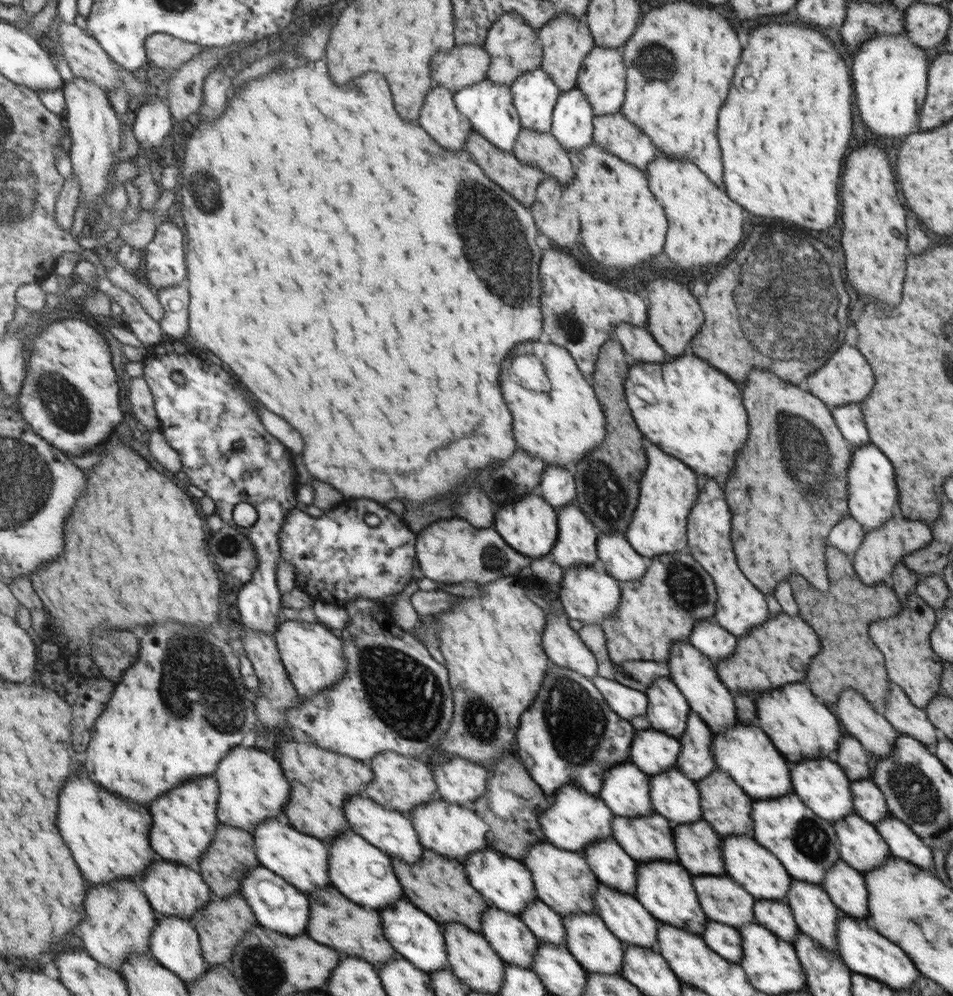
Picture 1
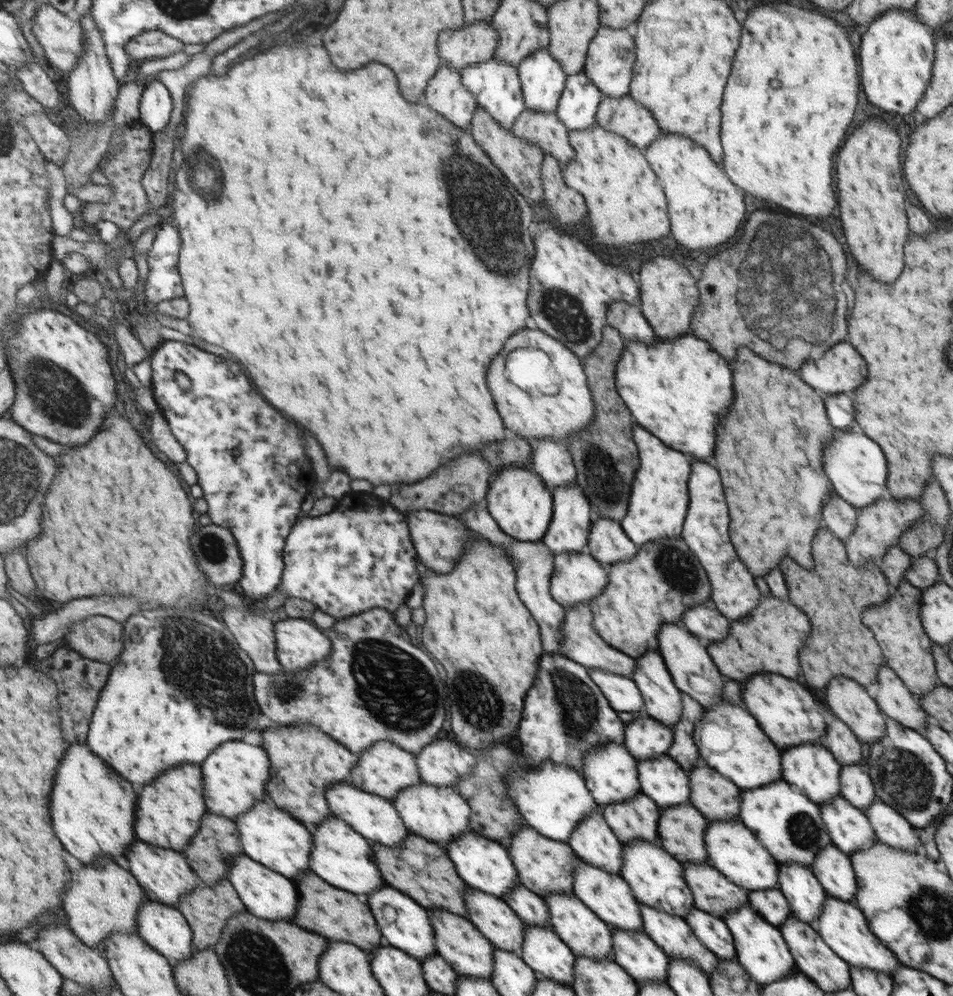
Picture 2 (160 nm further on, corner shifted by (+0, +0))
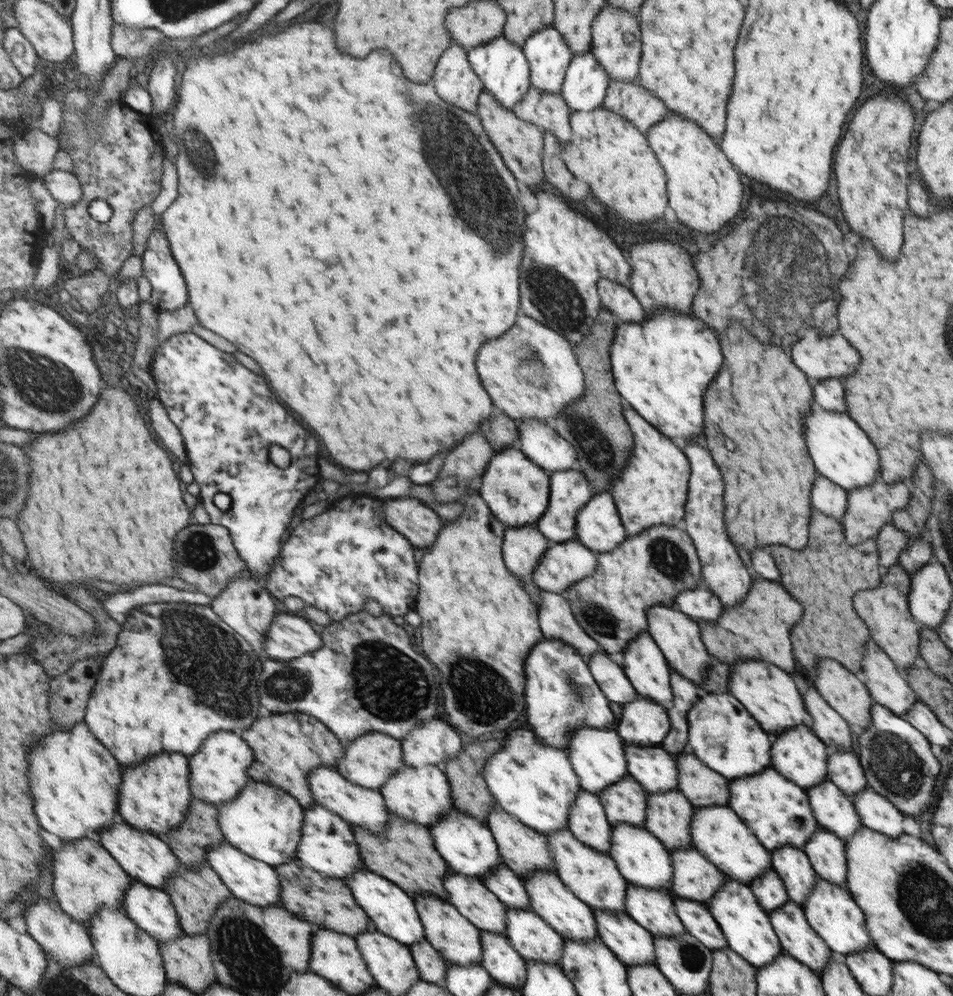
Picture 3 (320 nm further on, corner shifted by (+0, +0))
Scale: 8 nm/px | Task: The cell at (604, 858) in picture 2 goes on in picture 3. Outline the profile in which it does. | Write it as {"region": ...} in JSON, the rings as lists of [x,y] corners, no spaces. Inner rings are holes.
{"region":[[[582,789],[568,812],[568,829],[578,841],[607,853],[611,844],[611,825],[597,794]]]}

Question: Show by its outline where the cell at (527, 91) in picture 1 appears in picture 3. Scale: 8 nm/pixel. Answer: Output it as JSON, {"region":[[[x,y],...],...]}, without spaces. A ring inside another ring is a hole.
{"region":[[[551,24],[529,36],[521,49],[529,67],[530,86],[543,94],[560,94],[572,59],[560,32]]]}

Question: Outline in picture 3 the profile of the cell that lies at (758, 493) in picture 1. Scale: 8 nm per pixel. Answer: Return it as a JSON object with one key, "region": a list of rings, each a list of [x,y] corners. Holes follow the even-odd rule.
{"region":[[[731,321],[721,335],[721,352],[725,352],[725,368],[721,376],[705,390],[705,436],[713,446],[713,460],[725,472],[725,520],[729,520],[729,537],[745,550],[753,546],[783,544],[789,549],[805,548],[809,524],[809,490],[816,480],[816,469],[807,454],[799,416],[809,410],[801,406],[811,402],[811,389],[787,351],[773,343],[762,343],[741,323]]]}

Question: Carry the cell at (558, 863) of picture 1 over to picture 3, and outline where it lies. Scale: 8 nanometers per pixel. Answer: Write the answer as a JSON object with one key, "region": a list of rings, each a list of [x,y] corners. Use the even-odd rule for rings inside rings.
{"region":[[[491,807],[487,816],[490,833],[497,845],[502,862],[507,865],[519,878],[524,880],[533,871],[551,871],[555,873],[552,853],[548,851],[547,836],[521,824],[500,807]]]}

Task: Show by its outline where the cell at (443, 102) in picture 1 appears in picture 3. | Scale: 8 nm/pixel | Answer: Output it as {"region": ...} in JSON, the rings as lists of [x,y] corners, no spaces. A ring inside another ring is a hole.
{"region":[[[457,42],[452,43],[441,56],[431,82],[437,85],[443,100],[477,114],[485,85],[468,57],[467,49]]]}

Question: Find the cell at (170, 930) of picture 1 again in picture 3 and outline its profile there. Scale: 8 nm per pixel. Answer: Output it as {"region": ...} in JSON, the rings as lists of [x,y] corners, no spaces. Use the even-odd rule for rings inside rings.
{"region":[[[134,880],[125,891],[124,910],[161,943],[187,935],[172,903],[172,896],[164,889]]]}

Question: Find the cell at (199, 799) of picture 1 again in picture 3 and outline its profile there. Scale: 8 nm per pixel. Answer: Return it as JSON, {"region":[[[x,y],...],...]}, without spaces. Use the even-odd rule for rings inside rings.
{"region":[[[161,752],[159,756],[151,756],[139,766],[123,766],[120,820],[138,829],[151,831],[167,842],[168,832],[184,823],[194,798],[190,772],[190,757],[182,752]]]}

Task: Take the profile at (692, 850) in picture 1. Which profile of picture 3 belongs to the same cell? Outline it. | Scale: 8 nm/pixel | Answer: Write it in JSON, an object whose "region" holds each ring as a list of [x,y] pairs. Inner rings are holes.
{"region":[[[678,790],[648,793],[649,816],[644,818],[644,828],[648,829],[664,847],[671,852],[692,844],[688,828],[691,826],[695,806]]]}

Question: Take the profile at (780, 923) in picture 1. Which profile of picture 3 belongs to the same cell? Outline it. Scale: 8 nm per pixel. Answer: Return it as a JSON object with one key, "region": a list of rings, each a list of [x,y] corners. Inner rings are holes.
{"region":[[[769,867],[768,871],[765,871],[763,875],[753,879],[749,888],[752,889],[756,900],[767,913],[788,902],[784,883],[772,867]]]}

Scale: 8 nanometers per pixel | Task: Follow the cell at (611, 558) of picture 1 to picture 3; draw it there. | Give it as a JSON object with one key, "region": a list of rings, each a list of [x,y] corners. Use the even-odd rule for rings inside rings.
{"region":[[[607,492],[593,493],[589,504],[576,516],[577,540],[594,553],[609,552],[627,537],[615,502]]]}

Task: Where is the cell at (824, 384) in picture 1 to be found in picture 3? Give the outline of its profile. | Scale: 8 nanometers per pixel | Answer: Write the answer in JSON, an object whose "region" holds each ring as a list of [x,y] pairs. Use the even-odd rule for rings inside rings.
{"region":[[[807,331],[801,340],[793,343],[789,356],[796,367],[814,381],[847,376],[859,362],[857,352],[837,332],[822,335]]]}

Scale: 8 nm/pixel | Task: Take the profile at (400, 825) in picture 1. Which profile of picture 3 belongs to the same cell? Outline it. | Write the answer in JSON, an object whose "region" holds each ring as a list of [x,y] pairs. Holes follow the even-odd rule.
{"region":[[[329,765],[316,768],[308,774],[309,785],[315,800],[331,809],[353,825],[359,825],[373,832],[383,832],[390,817],[384,796],[379,790],[364,788],[347,780],[337,768]]]}

